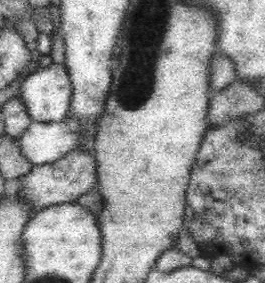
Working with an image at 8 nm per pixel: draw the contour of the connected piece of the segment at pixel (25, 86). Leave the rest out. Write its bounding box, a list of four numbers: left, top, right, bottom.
[16,63,70,124]

